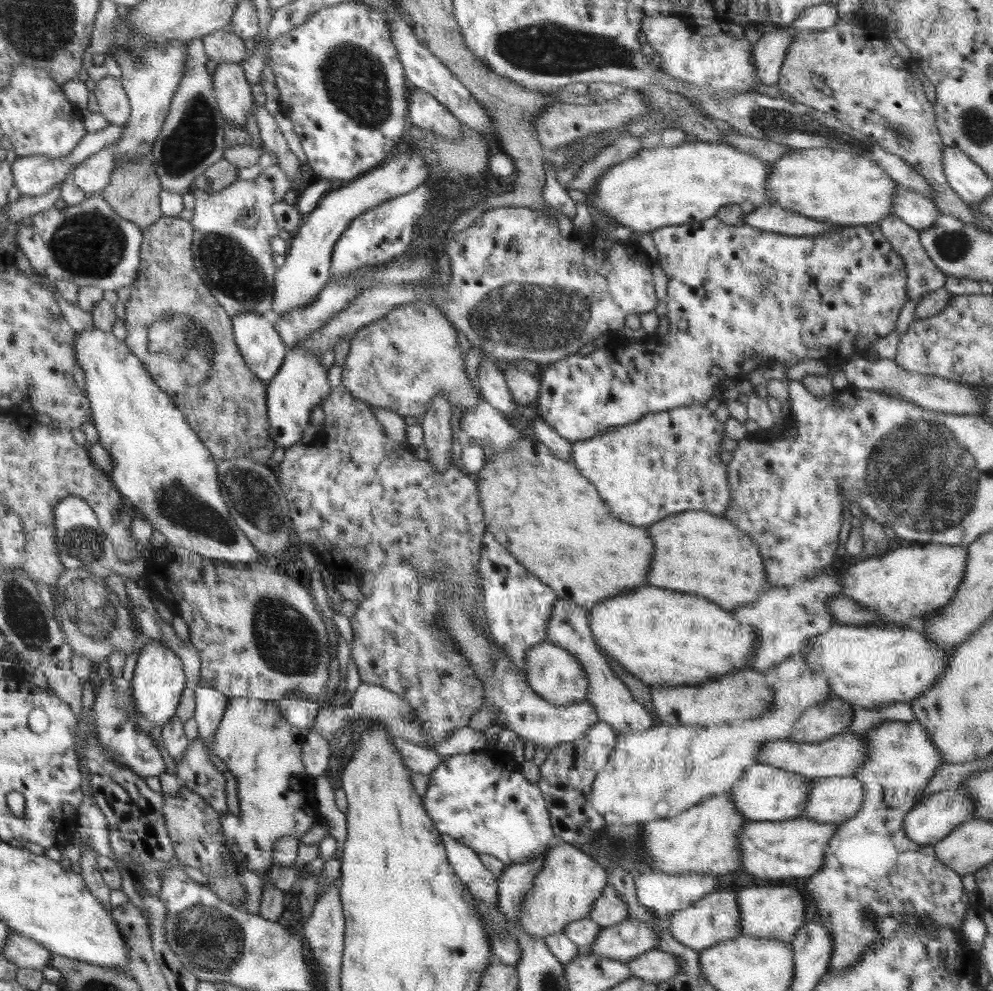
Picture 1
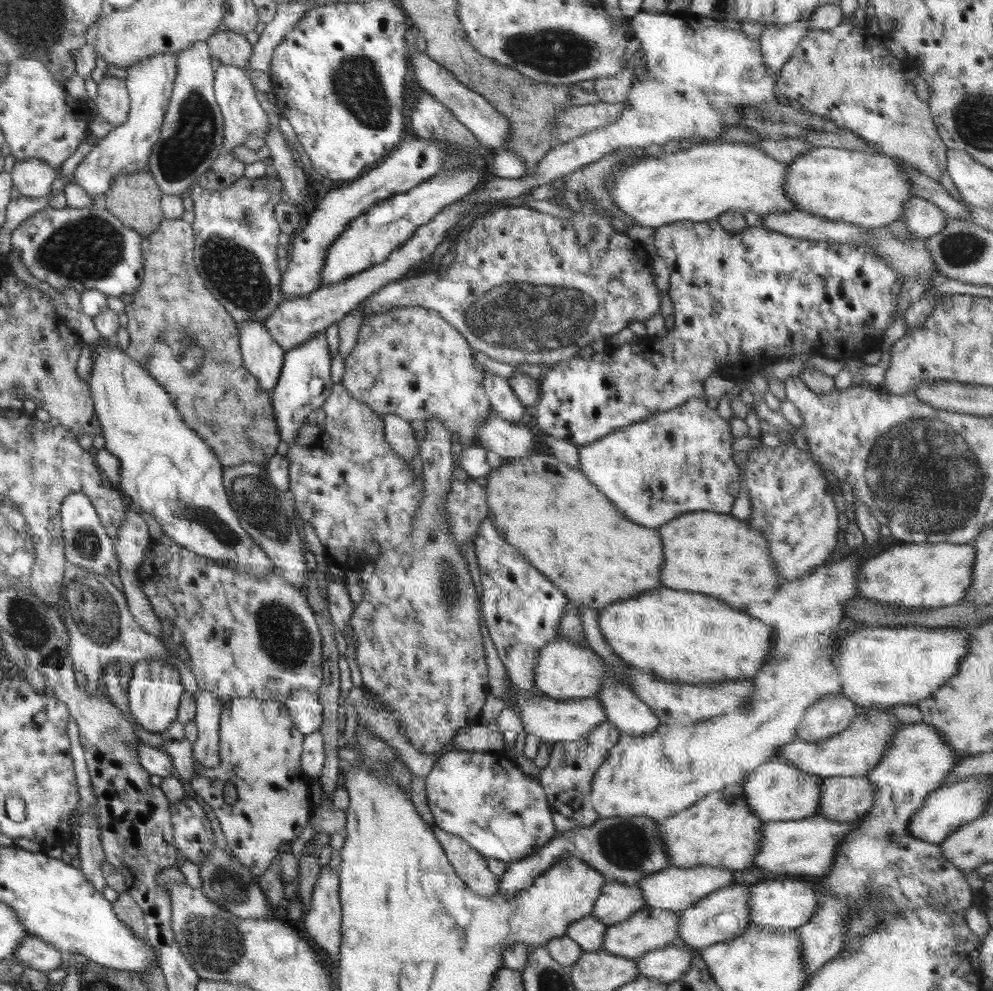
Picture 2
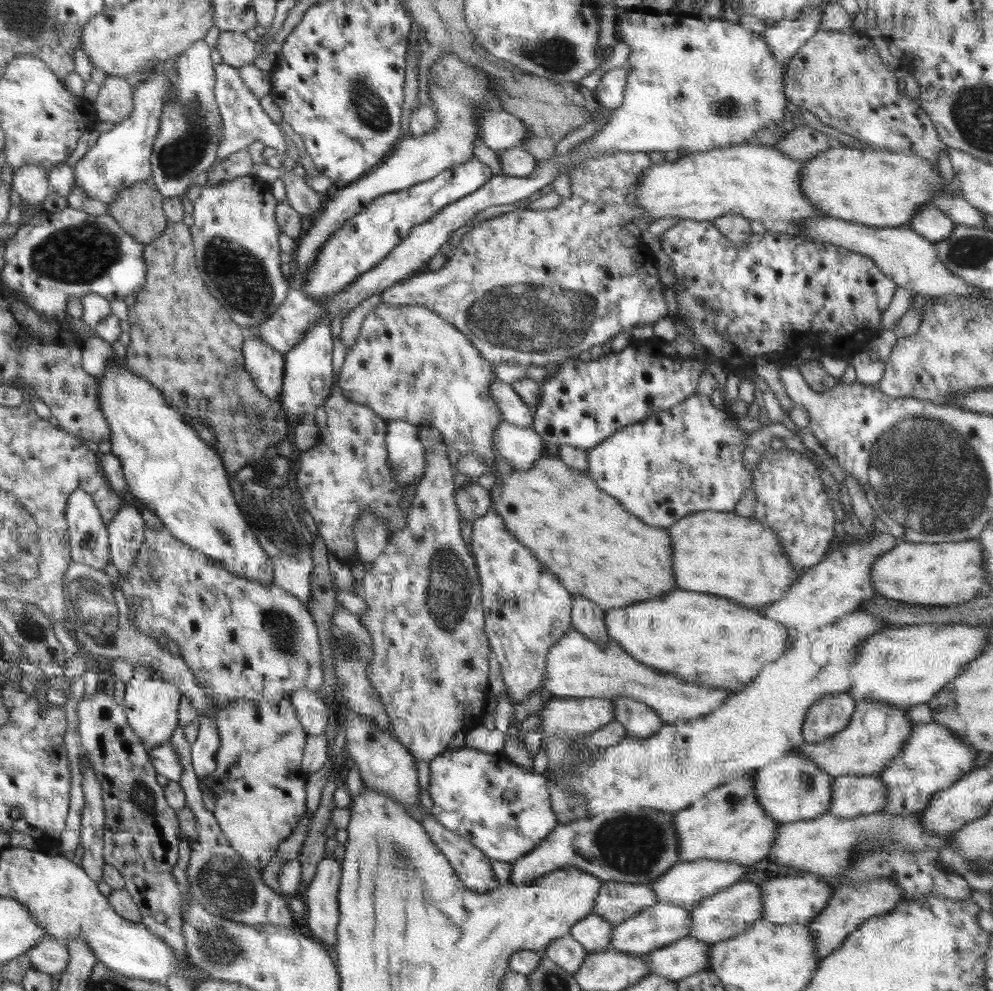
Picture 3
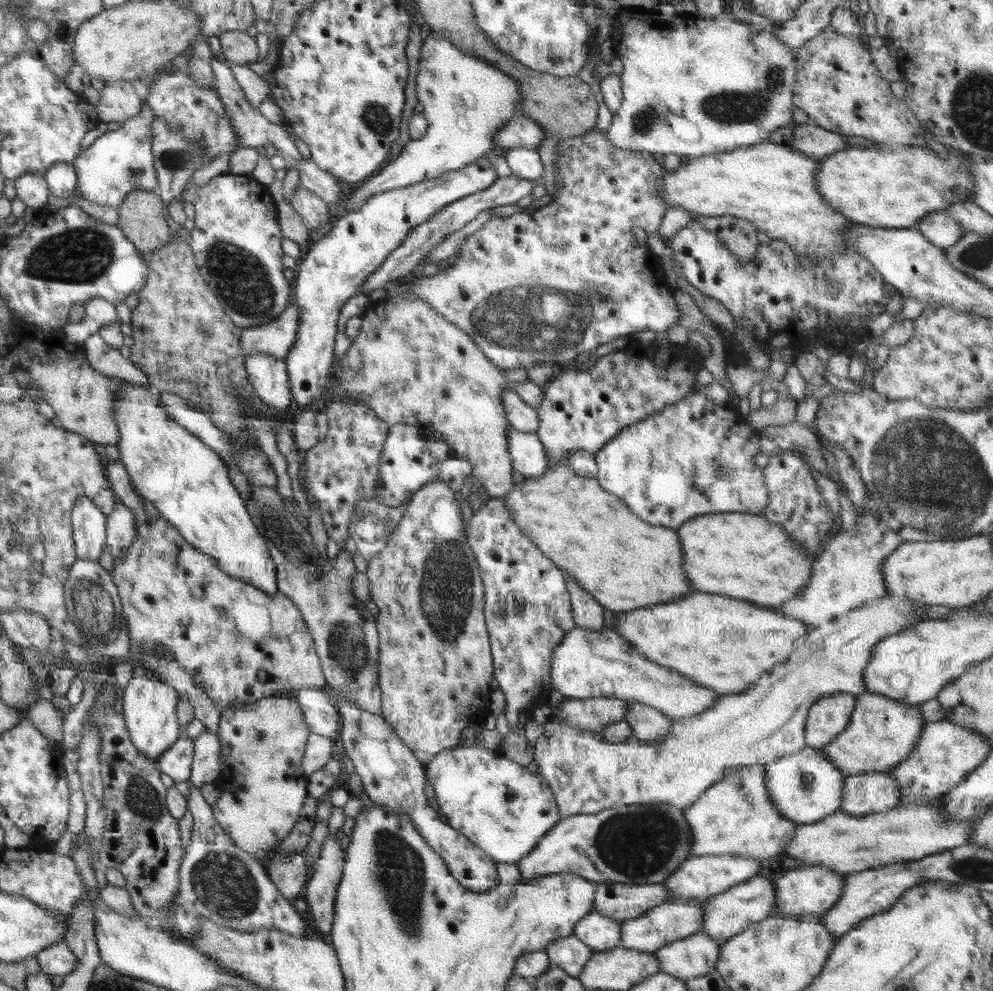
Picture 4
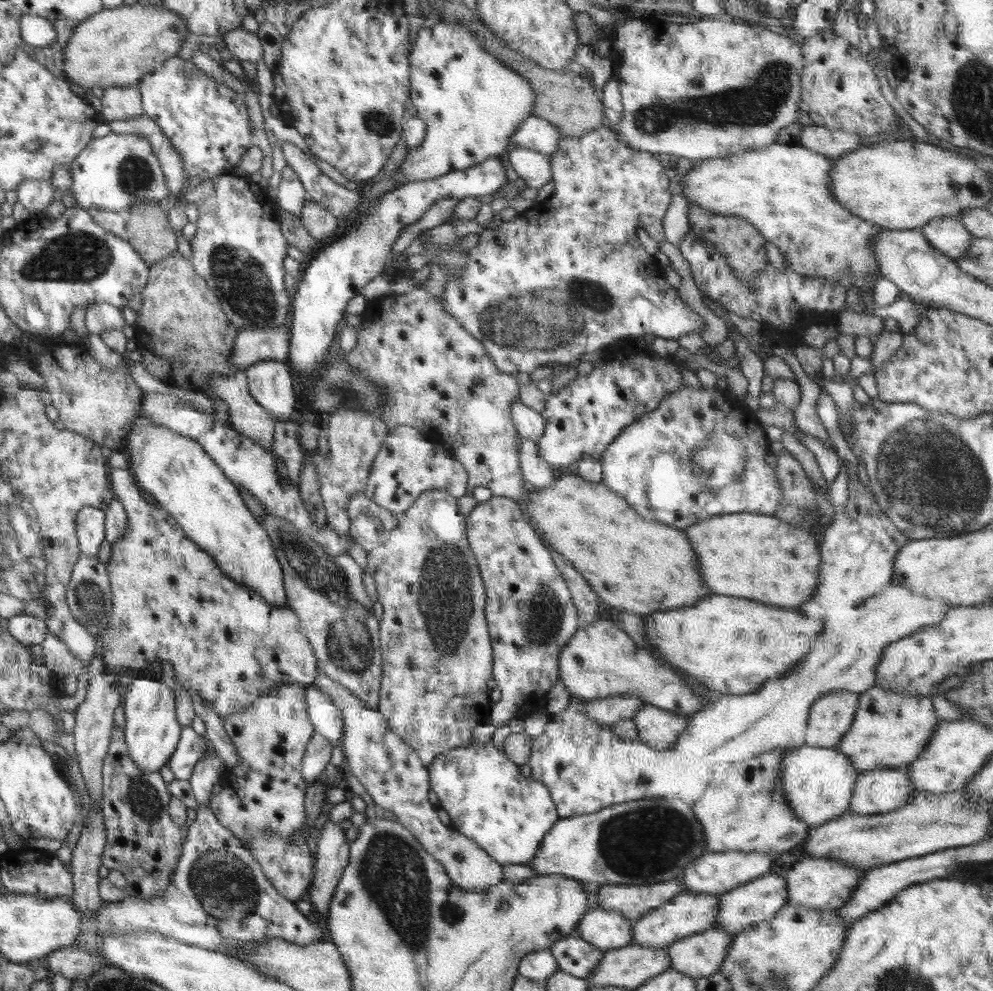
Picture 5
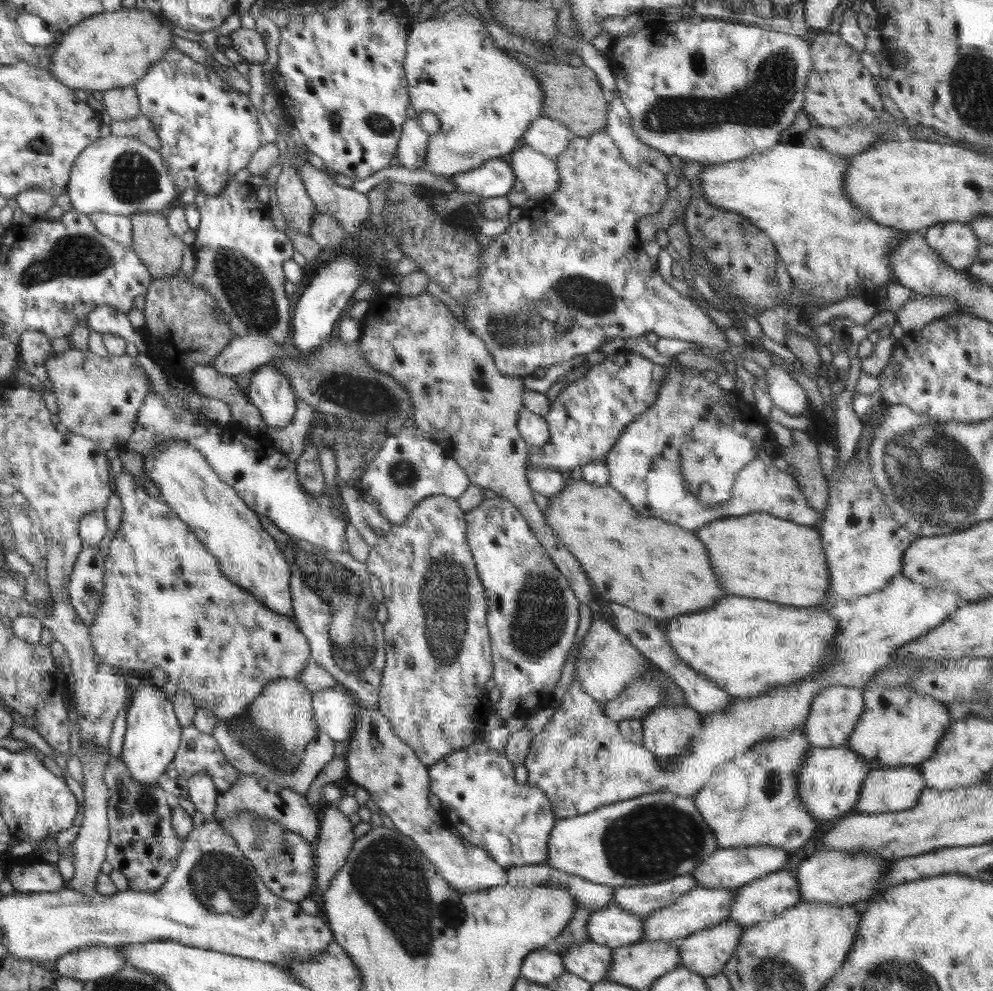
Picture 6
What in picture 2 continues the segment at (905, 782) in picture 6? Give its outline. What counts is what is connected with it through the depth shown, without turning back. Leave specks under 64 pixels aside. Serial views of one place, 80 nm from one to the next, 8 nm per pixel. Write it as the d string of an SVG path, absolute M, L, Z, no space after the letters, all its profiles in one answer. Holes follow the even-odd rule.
M865 776L826 777L816 815L838 822L860 819L870 810L874 795L875 786Z

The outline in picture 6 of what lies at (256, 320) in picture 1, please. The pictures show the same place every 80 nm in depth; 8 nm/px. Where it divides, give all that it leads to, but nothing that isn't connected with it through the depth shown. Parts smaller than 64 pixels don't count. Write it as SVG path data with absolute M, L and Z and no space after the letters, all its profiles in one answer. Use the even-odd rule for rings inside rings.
M272 363L254 370L248 387L249 402L259 408L269 428L284 427L292 422L296 410L296 398L292 394L290 380Z

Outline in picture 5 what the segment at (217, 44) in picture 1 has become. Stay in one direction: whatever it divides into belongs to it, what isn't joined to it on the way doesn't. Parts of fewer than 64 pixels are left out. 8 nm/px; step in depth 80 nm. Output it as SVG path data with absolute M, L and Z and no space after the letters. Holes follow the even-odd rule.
M240 27L224 33L222 37L230 54L239 62L247 60L256 63L263 58L264 52L257 33Z

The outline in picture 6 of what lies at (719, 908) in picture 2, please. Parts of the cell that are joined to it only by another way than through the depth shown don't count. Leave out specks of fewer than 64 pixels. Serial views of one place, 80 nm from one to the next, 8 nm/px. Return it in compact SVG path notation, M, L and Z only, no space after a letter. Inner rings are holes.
M783 868L780 871L763 875L744 886L738 887L726 920L737 922L744 929L747 929L756 923L772 920L786 908L794 906L801 901L795 872L784 870Z

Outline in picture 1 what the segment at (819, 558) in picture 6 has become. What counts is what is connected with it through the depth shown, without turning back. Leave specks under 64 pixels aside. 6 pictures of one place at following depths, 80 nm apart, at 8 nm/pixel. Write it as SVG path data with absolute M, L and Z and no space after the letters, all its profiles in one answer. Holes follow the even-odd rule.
M686 511L652 523L647 530L654 536L654 560L650 576L647 576L650 586L699 595L726 610L732 610L742 602L758 600L758 596L770 589L767 576L764 576L765 568L762 568L763 560L758 554L758 543L720 515ZM710 564L710 570L702 570L702 566Z

